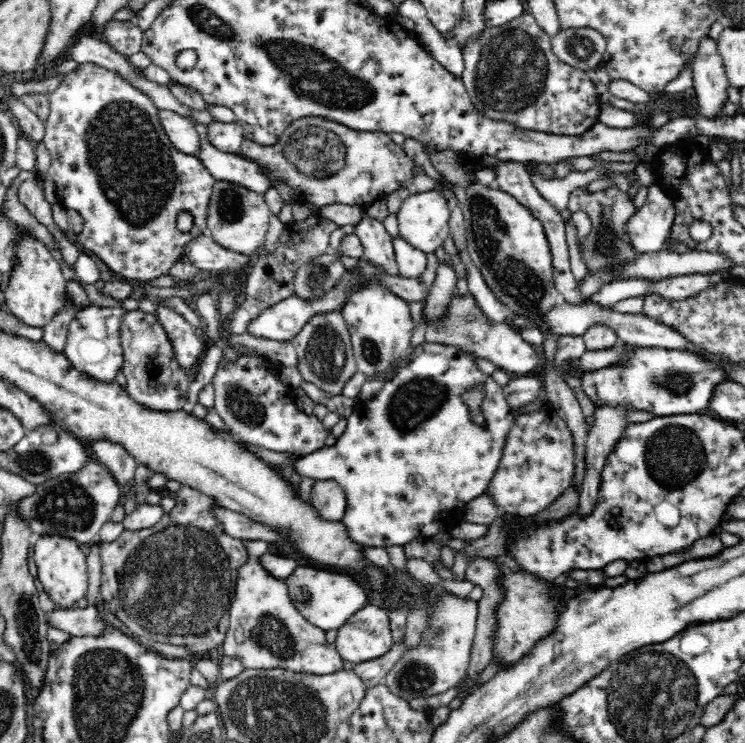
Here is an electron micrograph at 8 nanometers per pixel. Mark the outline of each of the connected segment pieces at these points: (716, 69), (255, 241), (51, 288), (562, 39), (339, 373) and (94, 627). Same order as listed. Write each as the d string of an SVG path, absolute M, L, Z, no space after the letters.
M708 35L698 44L698 52L691 63L693 88L695 89L701 116L718 118L728 102L726 88L729 80L725 75L722 57L717 42Z
M227 180L215 182L209 200L207 227L211 238L220 246L240 254L255 255L265 243L270 215L271 212L263 194Z
M23 235L14 250L20 264L11 270L10 284L6 286L6 305L14 317L28 326L46 326L54 316L62 313L69 302L66 291L67 279L62 275L58 262L50 250L35 237Z
M567 28L551 37L551 45L562 62L574 68L592 73L602 65L607 42L604 36L593 28Z
M341 312L312 316L291 340L291 343L298 355L297 369L301 373L305 385L314 384L330 395L340 394L343 392L346 382L358 372L351 336Z
M88 605L85 608L78 606L69 609L54 609L47 623L54 628L60 628L74 637L100 635L108 626L102 613L98 613L97 605Z

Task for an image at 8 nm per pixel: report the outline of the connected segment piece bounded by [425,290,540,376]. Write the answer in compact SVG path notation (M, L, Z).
M458 290L449 307L449 314L442 321L432 322L426 326L425 340L457 346L470 356L476 355L476 357L492 361L497 368L508 374L515 376L534 374L534 370L540 364L540 355L538 356L536 346L524 341L520 336L520 331L517 328L512 328L509 323L493 324L484 315L472 294L460 298L457 293Z

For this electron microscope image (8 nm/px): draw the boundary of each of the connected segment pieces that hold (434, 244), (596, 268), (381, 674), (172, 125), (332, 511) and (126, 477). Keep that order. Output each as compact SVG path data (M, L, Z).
M436 189L410 194L408 198L403 200L399 211L396 213L396 218L400 230L399 236L424 253L434 253L444 245L444 241L450 235L448 228L450 209L444 195Z
M585 187L576 188L570 192L568 210L573 212L586 212L591 219L592 231L584 236L585 239L577 240L577 244L586 262L588 274L602 272L602 270L622 270L622 264L628 266L634 258L638 258L638 251L634 251L632 243L626 236L628 219L636 212L632 198L620 191L618 187L606 188L597 192L590 192Z
M404 640L393 643L384 656L355 664L353 671L366 683L366 688L383 684L388 671L404 654Z
M160 110L158 117L170 141L180 152L192 157L200 154L200 135L190 119L172 110Z
M332 479L316 481L311 488L311 505L315 508L318 517L339 522L346 512L345 490Z
M98 439L88 445L94 458L110 470L122 488L134 478L136 459L126 451L126 447L108 439Z

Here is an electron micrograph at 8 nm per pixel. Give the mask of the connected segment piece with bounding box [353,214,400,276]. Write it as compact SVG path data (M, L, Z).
M366 214L353 228L353 234L358 236L364 248L363 260L381 268L388 276L400 276L393 239L383 222Z

